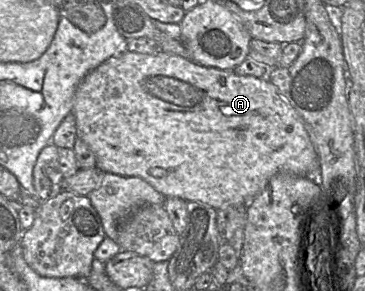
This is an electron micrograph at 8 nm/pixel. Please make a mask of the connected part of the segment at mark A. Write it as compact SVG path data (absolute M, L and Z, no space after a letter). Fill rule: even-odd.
M126 51L107 59L84 77L75 92L72 112L76 118L77 137L81 138L95 154L98 169L120 176L140 177L165 197L197 201L217 210L233 204L248 203L277 173L304 176L321 186L321 175L312 176L318 169L318 156L301 117L279 89L266 78L240 76L233 70L203 66L192 59L164 51L158 55Z

